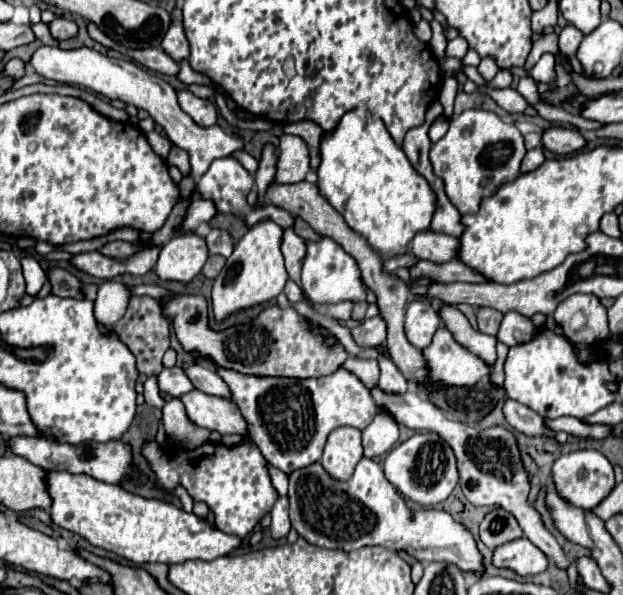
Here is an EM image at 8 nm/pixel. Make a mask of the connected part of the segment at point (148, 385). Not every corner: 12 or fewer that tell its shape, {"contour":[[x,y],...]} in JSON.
{"contour":[[154,376],[144,382],[146,404],[164,404]]}

